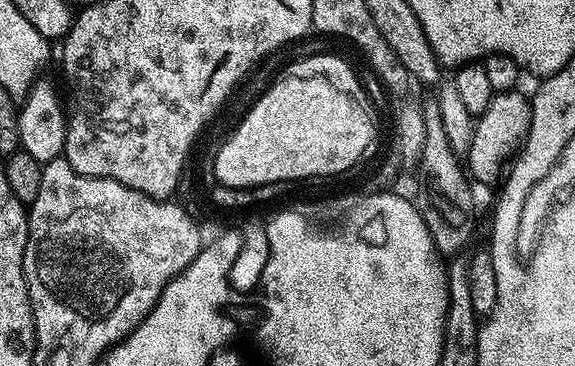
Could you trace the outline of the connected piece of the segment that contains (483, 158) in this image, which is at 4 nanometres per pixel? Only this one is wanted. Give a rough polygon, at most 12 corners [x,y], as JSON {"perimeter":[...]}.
{"perimeter":[[496,94],[474,121],[465,168],[498,185],[529,134],[531,102]]}

